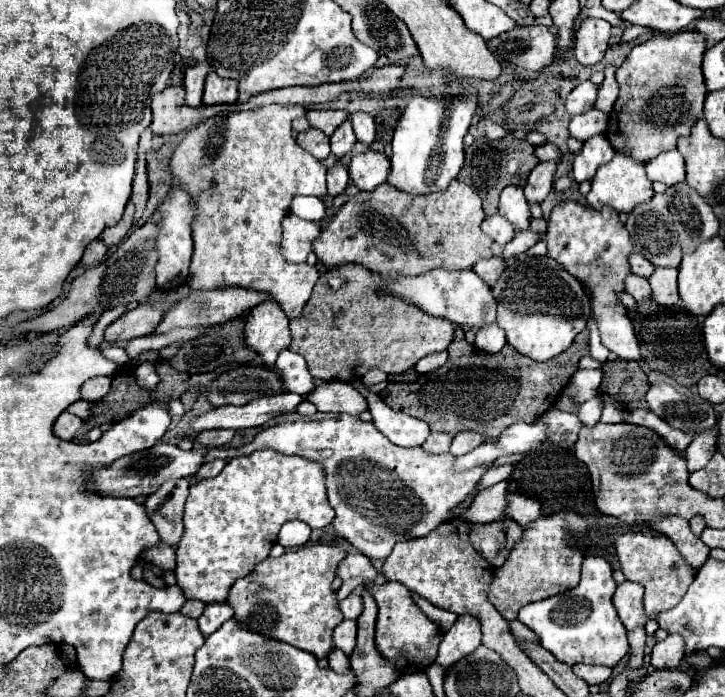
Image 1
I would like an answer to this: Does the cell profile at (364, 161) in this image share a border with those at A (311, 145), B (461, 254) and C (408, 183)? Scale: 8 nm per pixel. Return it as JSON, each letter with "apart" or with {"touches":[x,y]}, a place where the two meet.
{"A":"apart","B":{"touches":[374,187]},"C":{"touches":[389,168]}}

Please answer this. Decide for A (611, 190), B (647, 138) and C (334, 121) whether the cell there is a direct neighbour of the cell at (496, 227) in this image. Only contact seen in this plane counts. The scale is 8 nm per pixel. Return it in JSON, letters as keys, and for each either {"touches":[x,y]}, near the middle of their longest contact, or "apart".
{"A":"apart","B":"apart","C":"apart"}

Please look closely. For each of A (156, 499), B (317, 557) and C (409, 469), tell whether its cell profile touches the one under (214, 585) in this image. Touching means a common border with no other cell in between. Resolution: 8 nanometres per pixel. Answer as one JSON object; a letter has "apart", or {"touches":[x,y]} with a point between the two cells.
{"A":{"touches":[182,516]},"B":{"touches":[244,577]},"C":{"touches":[303,457]}}

